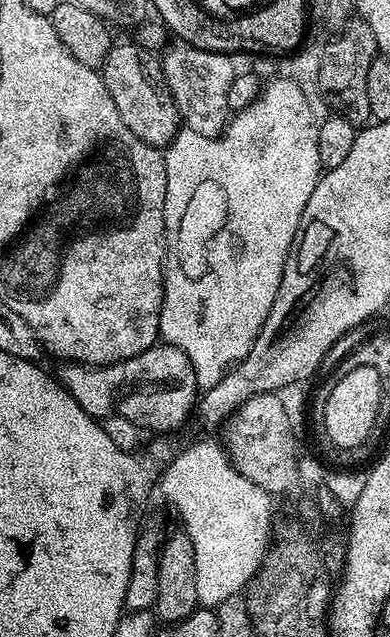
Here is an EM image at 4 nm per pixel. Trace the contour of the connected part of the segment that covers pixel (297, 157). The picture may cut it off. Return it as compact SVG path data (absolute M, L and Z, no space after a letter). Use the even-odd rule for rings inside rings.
M293 78L274 79L267 82L262 88L262 94L255 99L252 105L237 112L229 120L225 132L213 139L204 137L200 133L189 129L179 130L165 148L166 157L166 192L164 193L164 225L166 226L166 270L162 273L164 297L160 309L160 329L158 330L162 343L170 343L179 347L190 359L196 373L196 381L202 391L212 389L226 376L228 369L241 363L242 358L252 349L268 312L272 309L272 301L276 301L276 293L280 289L280 277L284 273L284 265L290 256L294 238L300 225L300 217L304 213L304 205L308 205L308 197L312 197L312 189L316 189L324 168L320 165L318 152L318 125L319 120L314 119L314 111L302 92L303 84ZM274 147L286 147L286 159Z

